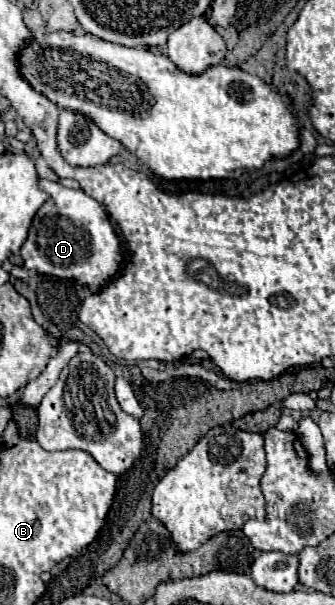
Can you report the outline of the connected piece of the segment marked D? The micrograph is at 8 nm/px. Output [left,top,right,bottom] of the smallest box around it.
[21,178,123,292]

